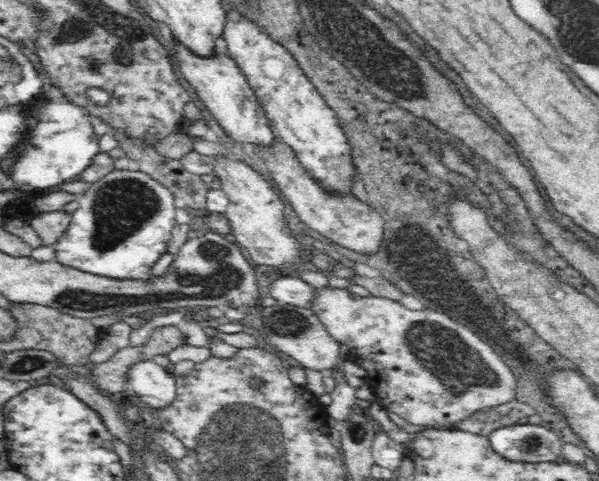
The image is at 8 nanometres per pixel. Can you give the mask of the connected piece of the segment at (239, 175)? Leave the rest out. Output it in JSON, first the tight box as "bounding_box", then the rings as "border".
{"bounding_box":[213,154,301,274],"border":[[[221,154],[213,156],[213,176],[219,180],[221,190],[229,198],[227,206],[227,220],[233,228],[233,238],[241,248],[251,256],[253,264],[267,264],[267,266],[281,266],[295,274],[299,270],[299,258],[297,250],[301,248],[293,236],[283,236],[281,234],[281,202],[277,194],[271,190],[271,186],[255,172],[249,168],[247,162],[237,160],[237,158],[225,158]]]}

